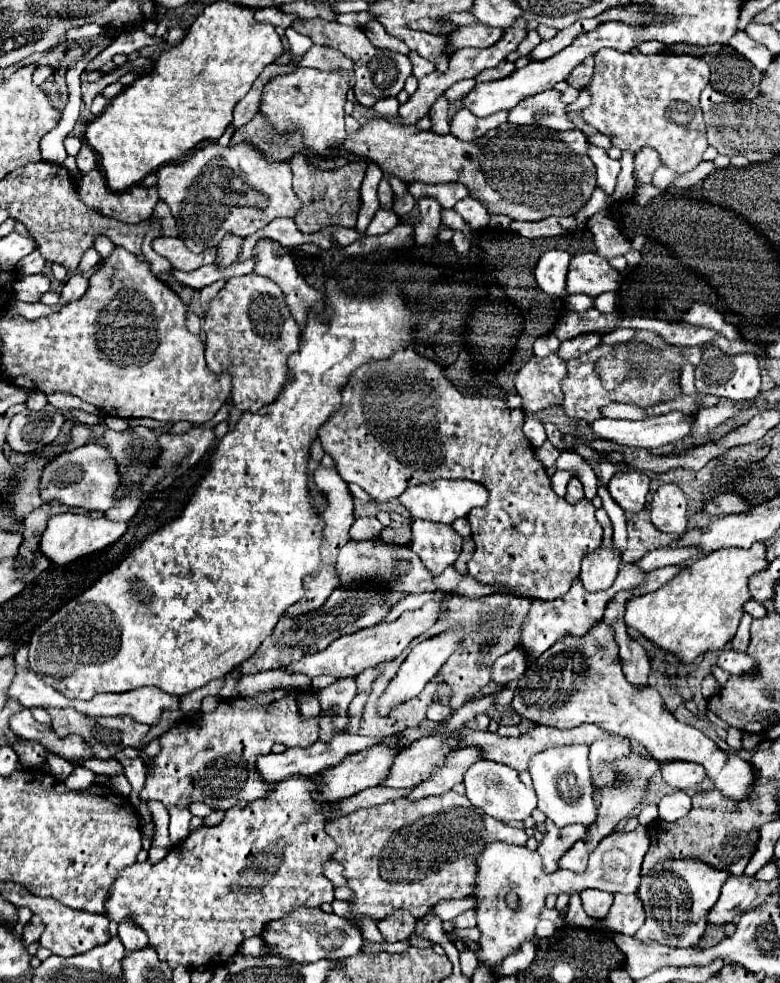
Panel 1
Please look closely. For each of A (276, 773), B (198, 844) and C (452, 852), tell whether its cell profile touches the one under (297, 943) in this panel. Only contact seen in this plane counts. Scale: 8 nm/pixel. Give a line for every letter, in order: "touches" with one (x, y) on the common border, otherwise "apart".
A: apart
B: touches (287, 915)
C: touches (353, 923)

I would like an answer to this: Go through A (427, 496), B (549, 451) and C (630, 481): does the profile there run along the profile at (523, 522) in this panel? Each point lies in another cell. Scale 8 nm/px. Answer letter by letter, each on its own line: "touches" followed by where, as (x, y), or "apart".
A: touches (454, 478)
B: touches (538, 460)
C: apart

